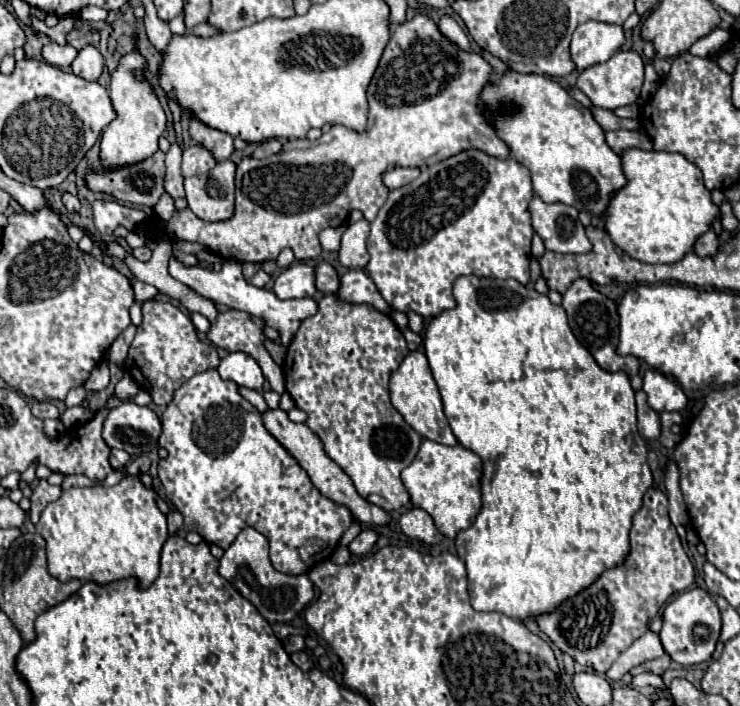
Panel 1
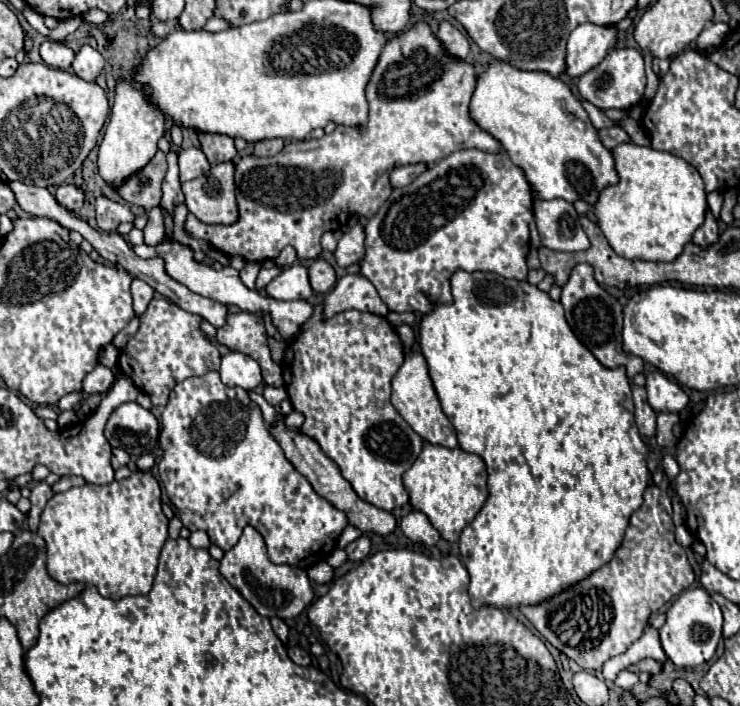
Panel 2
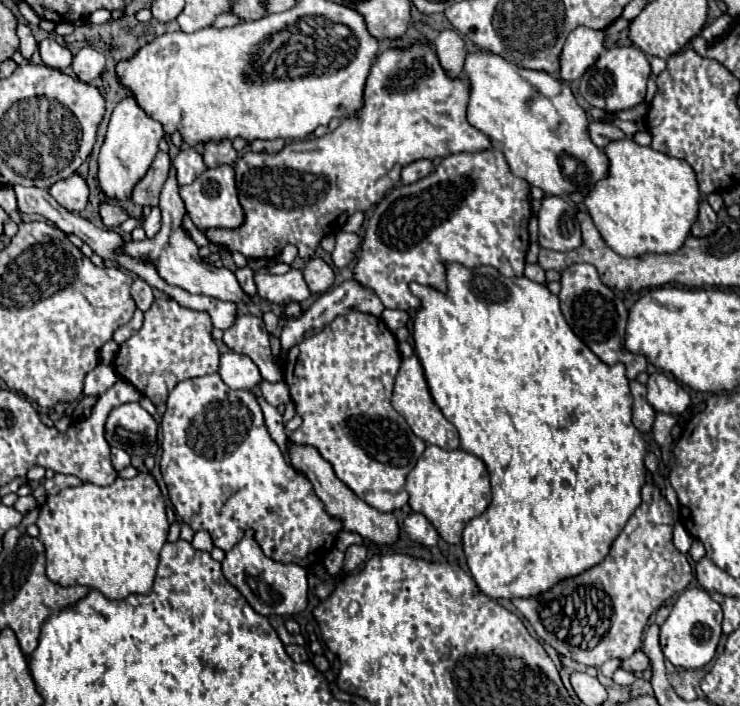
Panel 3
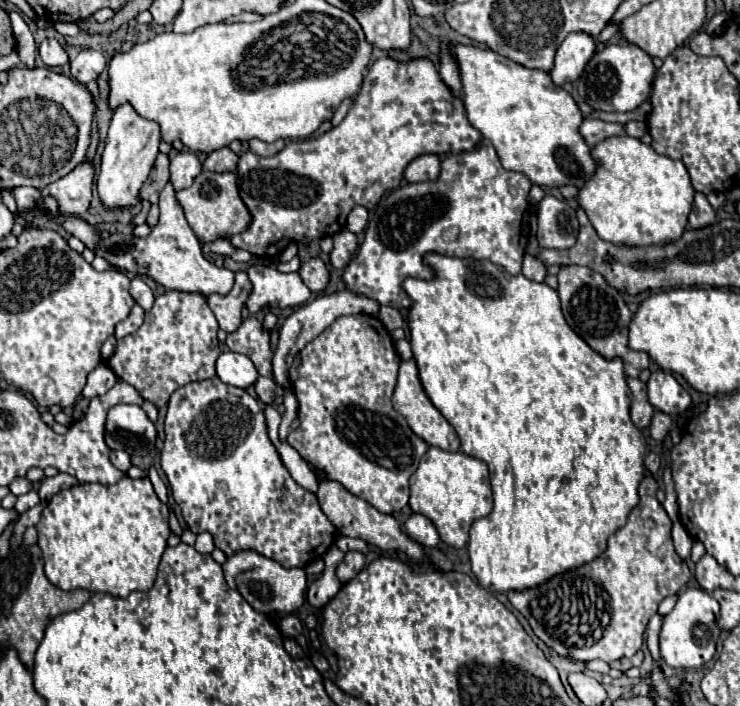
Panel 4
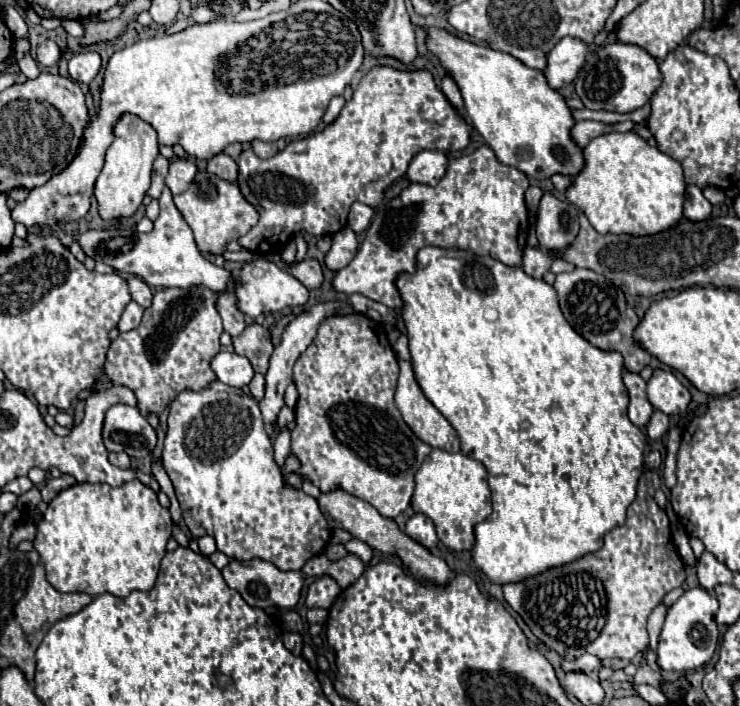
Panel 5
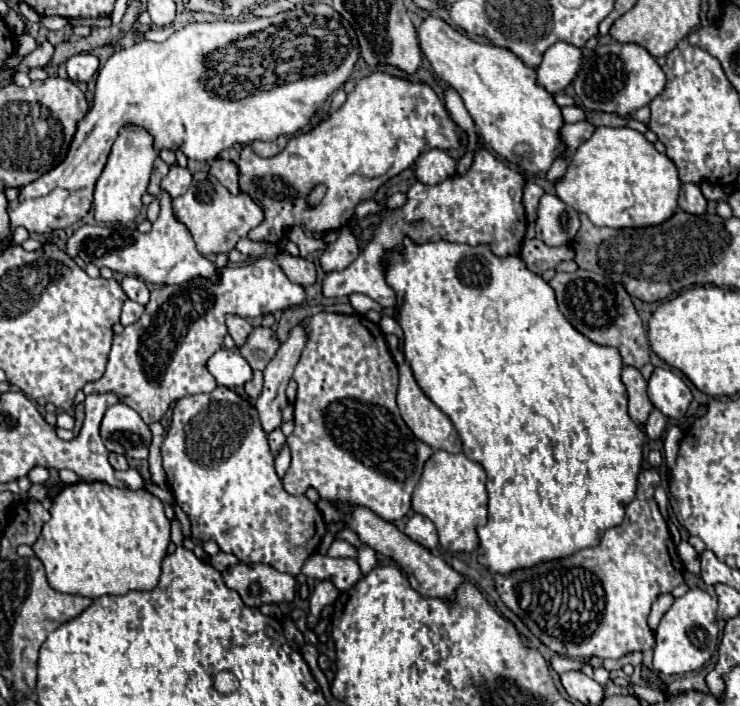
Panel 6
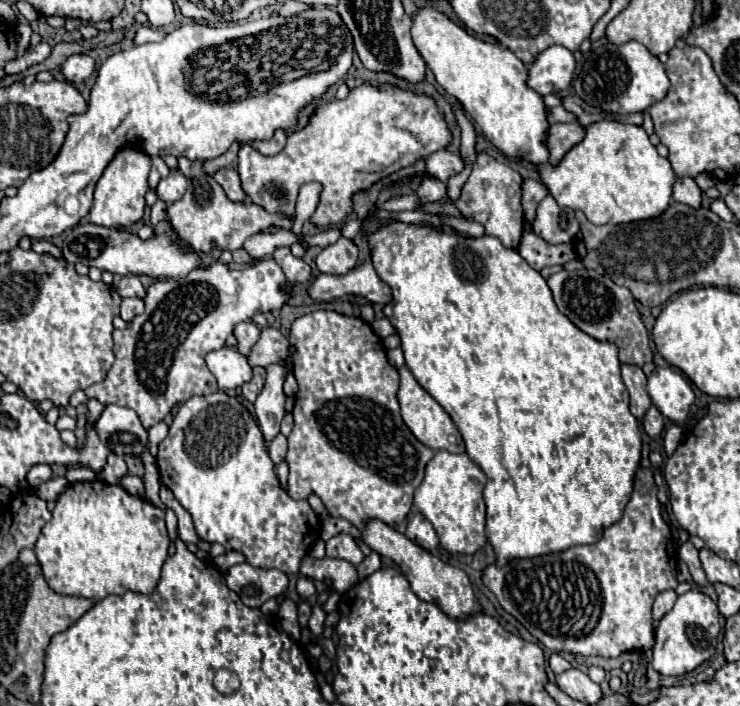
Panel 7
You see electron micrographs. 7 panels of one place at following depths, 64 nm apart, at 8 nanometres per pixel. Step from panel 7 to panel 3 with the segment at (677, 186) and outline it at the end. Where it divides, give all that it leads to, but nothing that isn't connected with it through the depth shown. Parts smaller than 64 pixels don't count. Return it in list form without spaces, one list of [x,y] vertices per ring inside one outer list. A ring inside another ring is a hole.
[[[702,200],[698,208],[698,218],[692,226],[692,236],[708,236],[714,230],[716,230],[716,212],[710,208],[706,200]]]

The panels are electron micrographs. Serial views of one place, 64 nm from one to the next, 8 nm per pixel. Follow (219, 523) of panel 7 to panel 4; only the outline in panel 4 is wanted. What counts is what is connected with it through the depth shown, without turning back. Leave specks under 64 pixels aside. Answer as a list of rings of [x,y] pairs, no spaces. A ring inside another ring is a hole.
[[[220,378],[186,384],[178,388],[168,402],[164,430],[166,440],[160,452],[162,470],[166,472],[172,496],[194,534],[210,532],[216,548],[220,548],[226,556],[240,550],[254,550],[276,560],[284,568],[304,568],[326,554],[334,542],[336,528],[322,514],[316,496],[298,486],[284,468],[278,450],[268,438],[262,404],[246,390],[232,388]]]

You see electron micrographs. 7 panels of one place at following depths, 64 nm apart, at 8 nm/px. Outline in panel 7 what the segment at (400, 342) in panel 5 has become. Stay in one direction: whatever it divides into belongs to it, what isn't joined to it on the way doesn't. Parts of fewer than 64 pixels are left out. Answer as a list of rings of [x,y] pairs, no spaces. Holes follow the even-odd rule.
[[[386,317],[375,319],[371,323],[371,326],[382,339],[390,334],[396,333],[396,329],[390,324],[390,321]]]

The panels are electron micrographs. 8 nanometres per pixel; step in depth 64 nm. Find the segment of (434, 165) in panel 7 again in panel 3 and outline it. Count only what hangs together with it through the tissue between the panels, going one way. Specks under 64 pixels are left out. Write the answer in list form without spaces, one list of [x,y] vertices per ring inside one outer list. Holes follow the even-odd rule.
[[[416,160],[416,162],[408,164],[406,168],[402,168],[400,176],[402,176],[404,184],[412,184],[412,182],[416,182],[416,180],[420,180],[432,172],[434,172],[432,160]]]

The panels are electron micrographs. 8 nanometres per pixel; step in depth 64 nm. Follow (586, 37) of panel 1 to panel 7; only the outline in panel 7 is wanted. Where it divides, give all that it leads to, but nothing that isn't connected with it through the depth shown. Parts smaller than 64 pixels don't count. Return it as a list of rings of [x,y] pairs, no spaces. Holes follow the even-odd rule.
[[[564,46],[546,48],[528,66],[528,86],[540,94],[558,94],[570,86],[574,66],[574,56]]]

